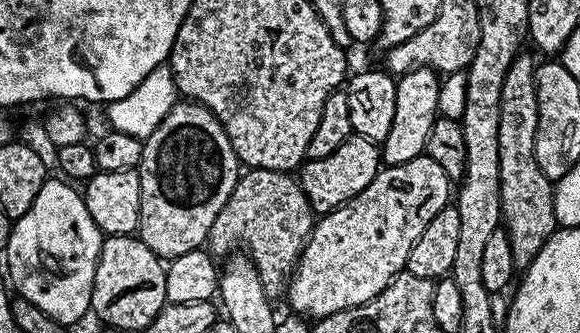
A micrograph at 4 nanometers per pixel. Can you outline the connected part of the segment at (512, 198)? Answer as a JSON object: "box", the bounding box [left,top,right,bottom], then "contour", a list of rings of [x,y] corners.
{"box":[499,54,559,270],"contour":[[[522,54],[511,62],[507,78],[503,78],[503,98],[499,98],[499,186],[501,187],[501,219],[509,234],[511,254],[518,270],[531,266],[531,262],[543,250],[547,238],[551,238],[559,225],[555,218],[553,201],[554,181],[548,180],[539,170],[535,158],[535,134],[537,113],[537,83],[533,77],[535,60]]]}

